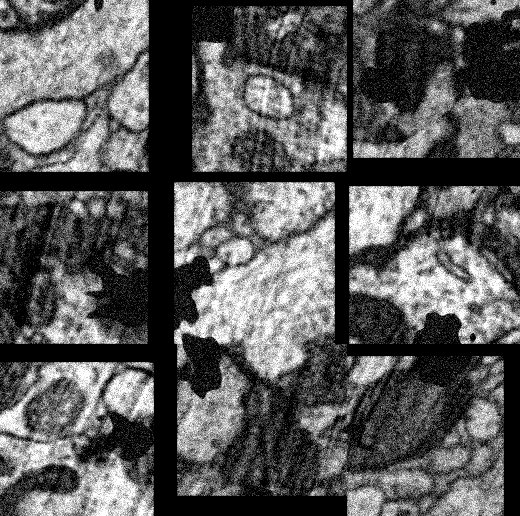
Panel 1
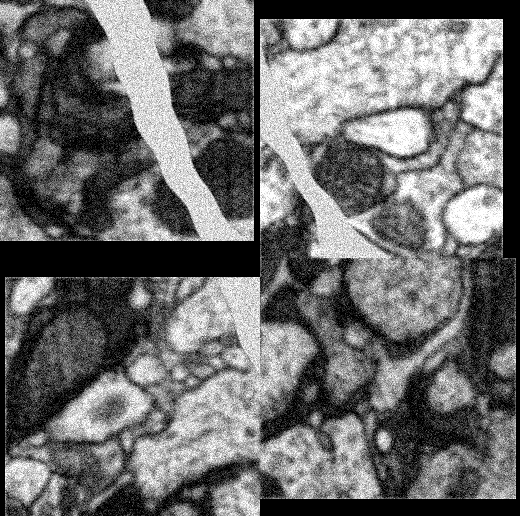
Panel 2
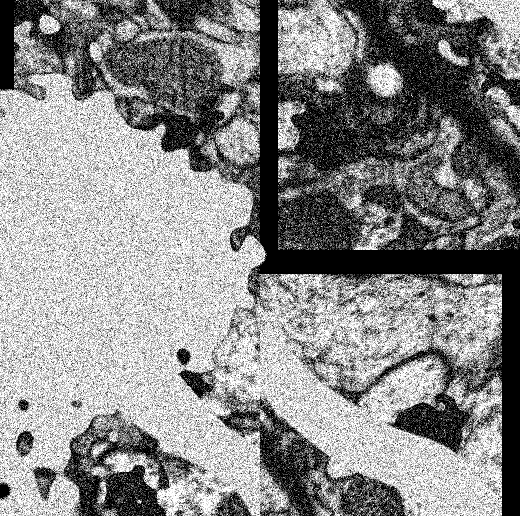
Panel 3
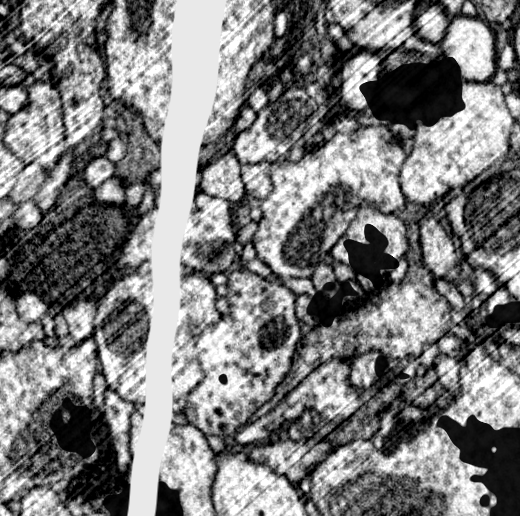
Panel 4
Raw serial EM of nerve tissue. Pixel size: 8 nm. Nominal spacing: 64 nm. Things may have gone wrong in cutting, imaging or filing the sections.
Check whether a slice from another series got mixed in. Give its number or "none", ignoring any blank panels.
4

